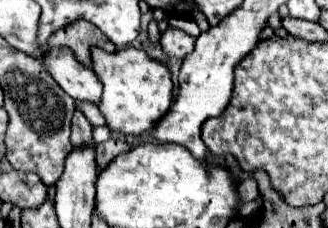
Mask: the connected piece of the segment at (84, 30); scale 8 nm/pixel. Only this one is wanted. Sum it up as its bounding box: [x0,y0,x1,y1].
[48,19,116,65]

